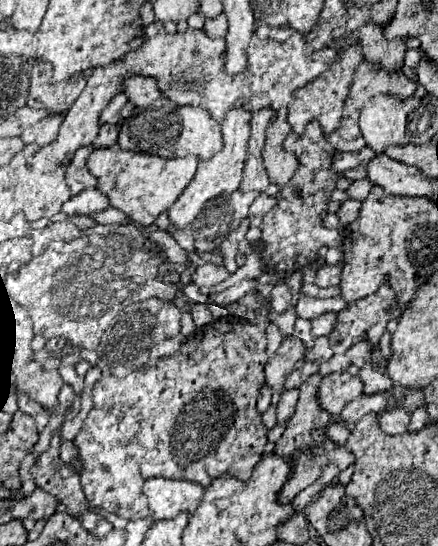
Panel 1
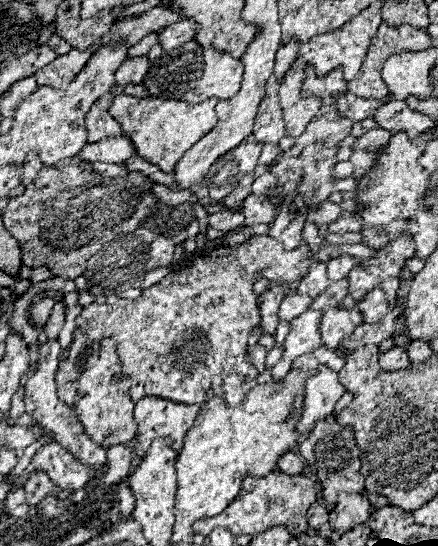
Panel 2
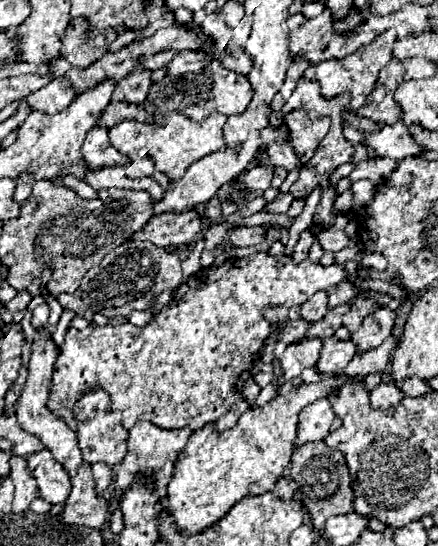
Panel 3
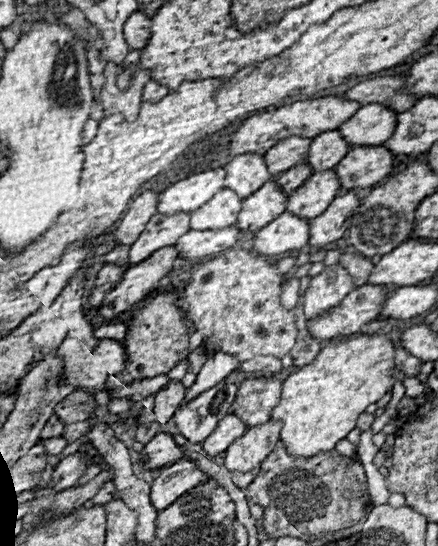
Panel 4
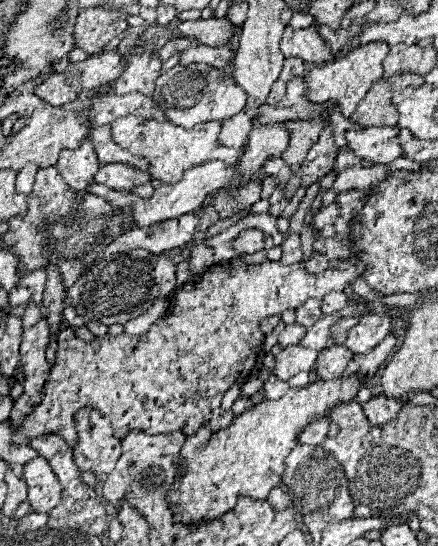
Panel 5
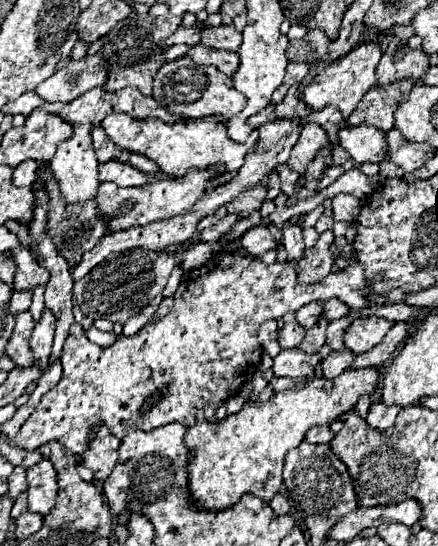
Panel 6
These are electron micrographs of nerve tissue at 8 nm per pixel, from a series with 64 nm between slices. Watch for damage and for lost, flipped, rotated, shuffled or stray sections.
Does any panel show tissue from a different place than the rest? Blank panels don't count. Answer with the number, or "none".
4

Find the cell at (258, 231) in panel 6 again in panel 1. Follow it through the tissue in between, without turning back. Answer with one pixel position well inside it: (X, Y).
(205, 275)

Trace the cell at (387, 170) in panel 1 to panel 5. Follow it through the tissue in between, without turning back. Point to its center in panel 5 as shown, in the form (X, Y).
(380, 145)

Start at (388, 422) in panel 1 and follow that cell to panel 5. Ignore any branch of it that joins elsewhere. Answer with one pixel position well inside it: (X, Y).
(380, 411)

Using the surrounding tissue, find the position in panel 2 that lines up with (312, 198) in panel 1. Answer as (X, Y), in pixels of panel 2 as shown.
(330, 144)

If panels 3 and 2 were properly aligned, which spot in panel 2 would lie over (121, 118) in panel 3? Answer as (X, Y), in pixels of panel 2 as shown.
(123, 93)

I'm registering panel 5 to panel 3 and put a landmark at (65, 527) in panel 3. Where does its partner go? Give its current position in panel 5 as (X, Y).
(59, 534)

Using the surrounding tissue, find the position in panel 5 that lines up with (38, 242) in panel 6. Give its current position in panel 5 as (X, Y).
(34, 246)

